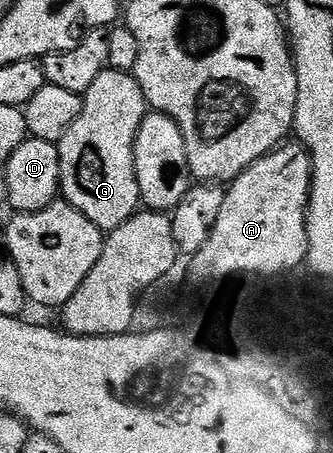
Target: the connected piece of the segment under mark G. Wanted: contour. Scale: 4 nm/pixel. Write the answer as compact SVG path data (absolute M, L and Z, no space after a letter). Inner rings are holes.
M105 69L82 97L82 110L57 142L60 155L60 193L71 207L82 212L100 230L109 231L124 224L142 205L136 183L134 144L148 106L133 72Z

